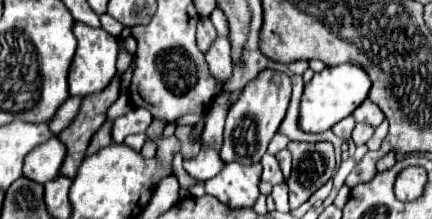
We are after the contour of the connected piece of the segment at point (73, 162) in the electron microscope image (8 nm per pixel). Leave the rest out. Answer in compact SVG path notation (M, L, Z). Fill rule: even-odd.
M116 74L112 78L112 82L104 90L100 90L96 94L88 94L82 100L82 108L80 108L76 120L66 130L62 130L58 134L58 138L68 148L66 160L64 160L62 170L60 170L62 176L74 178L74 174L78 172L78 166L82 164L84 152L86 152L86 148L90 144L90 138L104 124L106 110L110 108L112 102L116 102L118 92L120 92L120 74Z

